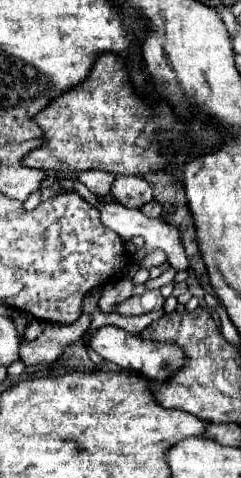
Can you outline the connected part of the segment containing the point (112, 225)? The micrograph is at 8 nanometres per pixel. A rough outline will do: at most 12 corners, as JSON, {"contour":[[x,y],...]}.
{"contour":[[116,202],[100,208],[102,224],[124,241],[141,236],[162,248],[176,270],[190,262],[180,230]]}

